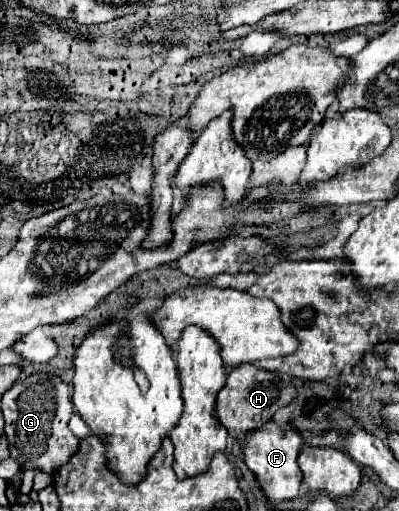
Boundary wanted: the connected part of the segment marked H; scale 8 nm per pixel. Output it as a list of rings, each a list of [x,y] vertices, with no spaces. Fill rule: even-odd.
[[[245,363],[245,367],[237,367],[237,371],[231,371],[225,387],[219,391],[215,417],[231,435],[233,433],[247,433],[247,431],[261,429],[267,421],[271,421],[271,417],[281,407],[287,407],[293,399],[295,399],[295,387],[293,385],[283,387],[281,377],[277,373],[257,369],[249,363]]]

